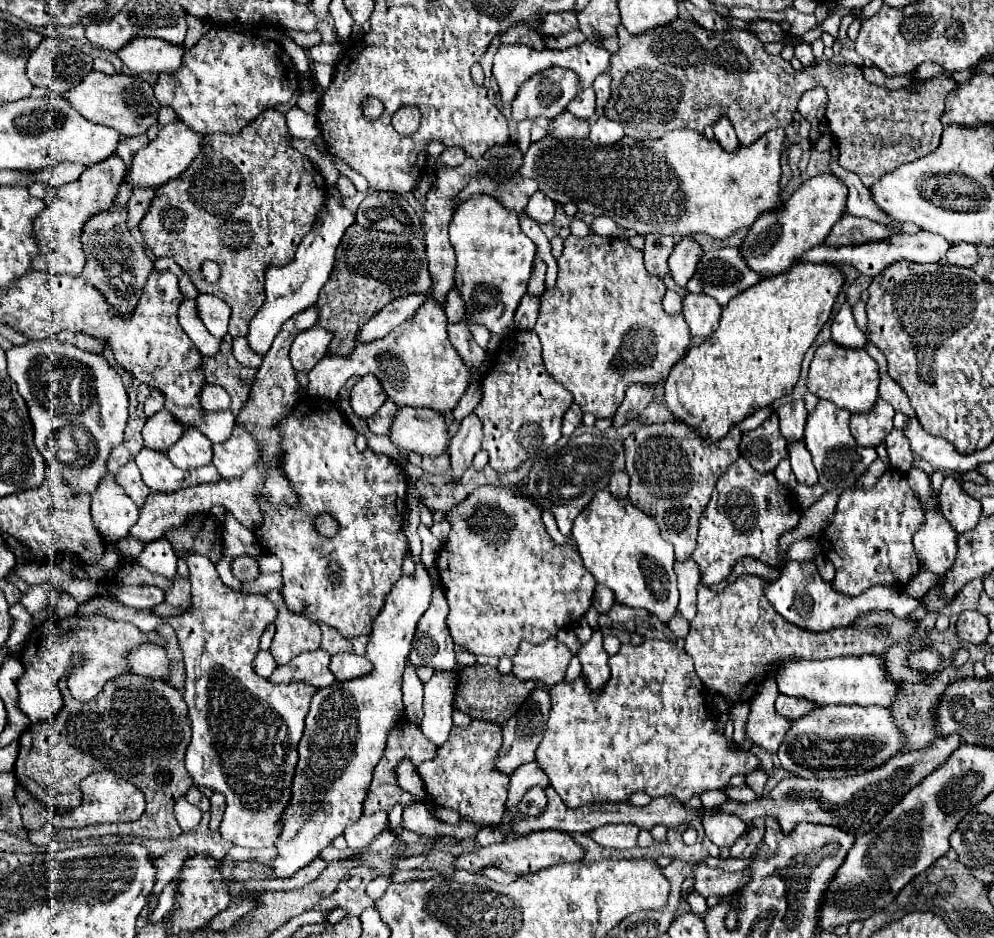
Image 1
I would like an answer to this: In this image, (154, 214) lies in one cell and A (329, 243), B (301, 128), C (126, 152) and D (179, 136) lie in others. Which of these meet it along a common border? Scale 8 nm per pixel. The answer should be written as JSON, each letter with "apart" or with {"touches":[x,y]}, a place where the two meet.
{"A":{"touches":[284,264]},"B":{"touches":[287,126]},"C":"apart","D":{"touches":[192,159]}}

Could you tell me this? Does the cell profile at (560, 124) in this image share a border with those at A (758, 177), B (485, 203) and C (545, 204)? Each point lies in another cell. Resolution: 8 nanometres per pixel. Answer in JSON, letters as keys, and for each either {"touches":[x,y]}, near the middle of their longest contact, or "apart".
{"A":{"touches":[567,138]},"B":"apart","C":"apart"}

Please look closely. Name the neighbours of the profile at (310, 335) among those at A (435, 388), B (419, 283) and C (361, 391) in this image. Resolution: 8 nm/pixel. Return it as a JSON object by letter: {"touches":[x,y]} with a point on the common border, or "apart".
{"A":{"touches":[316,363]},"B":{"touches":[330,332]},"C":"apart"}

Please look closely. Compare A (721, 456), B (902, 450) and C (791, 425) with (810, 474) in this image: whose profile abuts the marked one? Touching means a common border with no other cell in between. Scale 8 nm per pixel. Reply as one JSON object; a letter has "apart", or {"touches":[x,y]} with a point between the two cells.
{"A":"apart","B":"apart","C":{"touches":[795,440]}}

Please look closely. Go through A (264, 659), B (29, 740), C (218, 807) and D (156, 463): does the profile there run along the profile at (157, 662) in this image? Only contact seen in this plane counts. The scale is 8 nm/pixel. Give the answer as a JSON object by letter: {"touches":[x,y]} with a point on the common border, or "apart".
{"A":"apart","B":{"touches":[147,676]},"C":"apart","D":"apart"}

